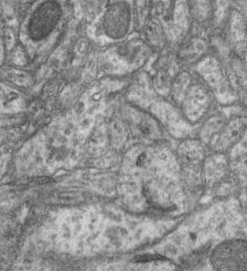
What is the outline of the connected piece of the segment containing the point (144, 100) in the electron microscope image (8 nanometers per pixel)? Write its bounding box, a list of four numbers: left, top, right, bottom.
[125,69,218,143]

